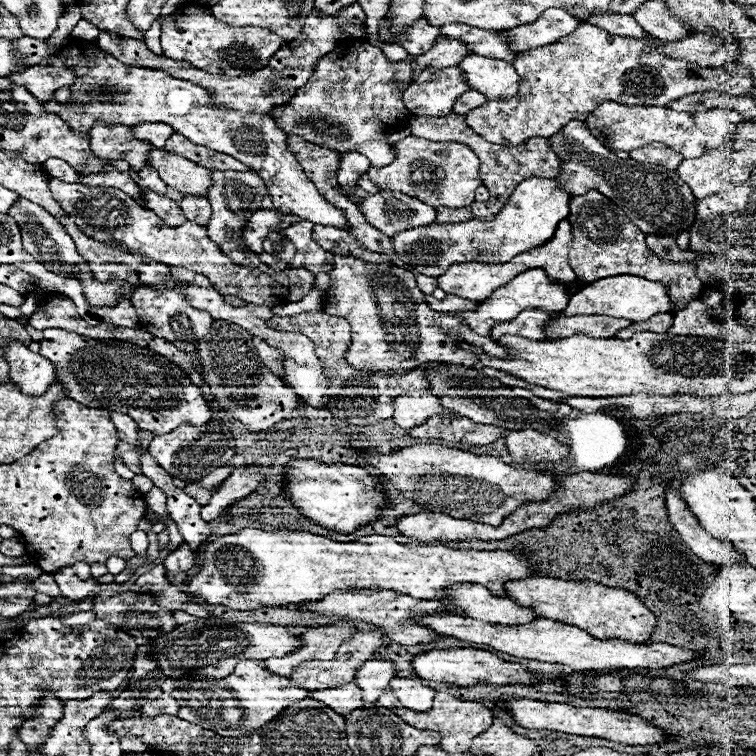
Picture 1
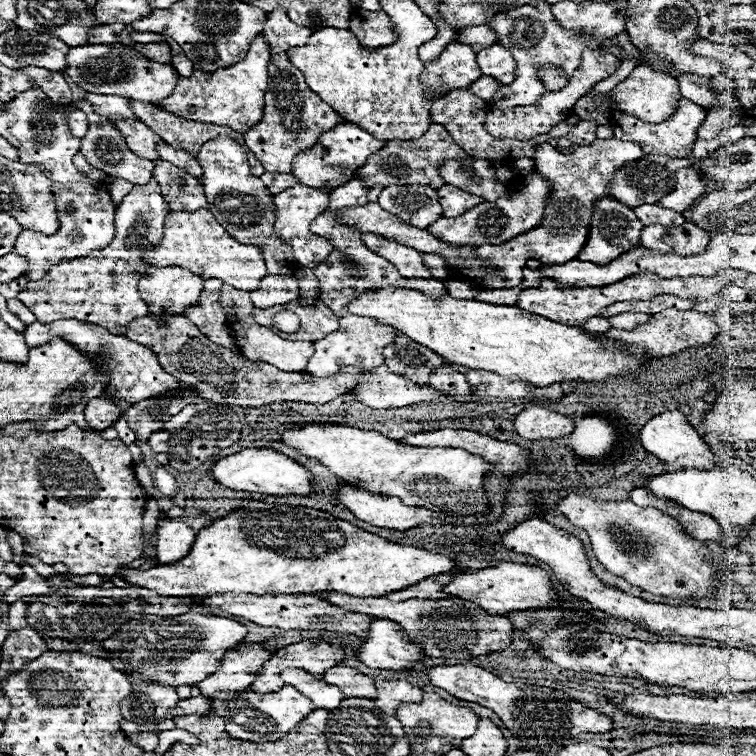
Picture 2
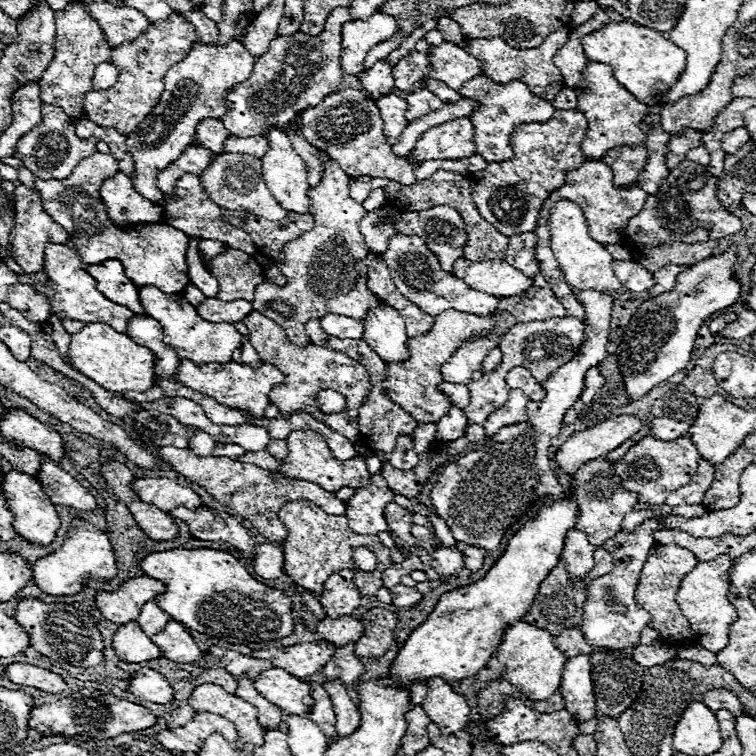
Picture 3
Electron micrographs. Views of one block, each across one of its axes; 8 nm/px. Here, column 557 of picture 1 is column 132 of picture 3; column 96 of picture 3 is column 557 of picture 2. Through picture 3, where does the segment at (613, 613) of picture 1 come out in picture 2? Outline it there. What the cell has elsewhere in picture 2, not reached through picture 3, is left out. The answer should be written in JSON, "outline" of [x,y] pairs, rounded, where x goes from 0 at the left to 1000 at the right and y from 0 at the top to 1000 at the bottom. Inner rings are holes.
{"outline":[[[667,743],[653,751],[640,751],[630,757],[611,757],[603,759],[601,767],[587,775],[590,786],[598,786],[603,791],[614,791],[619,796],[627,796],[630,802],[646,807],[646,812],[661,812],[669,815],[675,810],[690,810],[690,807],[714,807],[714,804],[741,804],[743,794],[730,778],[725,767],[725,757],[720,757],[712,749],[696,749],[696,746],[677,746]]]}

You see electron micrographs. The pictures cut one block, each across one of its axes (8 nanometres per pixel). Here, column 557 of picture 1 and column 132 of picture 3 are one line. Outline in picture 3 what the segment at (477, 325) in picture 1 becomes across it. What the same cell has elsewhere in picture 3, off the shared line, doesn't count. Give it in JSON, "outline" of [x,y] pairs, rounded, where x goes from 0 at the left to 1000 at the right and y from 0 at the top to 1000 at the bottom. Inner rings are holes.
{"outline":[[[159,344],[119,349],[114,357],[116,357],[116,362],[122,362],[122,368],[127,368],[130,384],[140,394],[148,394],[148,399],[159,399],[161,405],[169,405],[177,415],[190,415],[190,405],[185,402],[183,381],[164,362],[164,352]]]}

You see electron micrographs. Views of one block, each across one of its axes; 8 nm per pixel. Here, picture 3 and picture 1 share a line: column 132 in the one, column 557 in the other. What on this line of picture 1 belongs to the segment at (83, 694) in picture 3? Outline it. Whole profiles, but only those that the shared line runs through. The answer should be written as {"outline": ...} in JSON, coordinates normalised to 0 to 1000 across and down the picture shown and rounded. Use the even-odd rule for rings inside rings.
{"outline":[[[672,926],[672,942],[677,942],[680,952],[701,966],[733,966],[733,968],[754,968],[762,974],[783,974],[783,976],[799,976],[810,981],[820,981],[828,987],[857,987],[857,984],[873,984],[884,981],[884,971],[868,960],[862,960],[857,952],[815,942],[815,939],[799,939],[799,937],[759,937],[754,931],[741,929],[709,929],[709,926]]]}

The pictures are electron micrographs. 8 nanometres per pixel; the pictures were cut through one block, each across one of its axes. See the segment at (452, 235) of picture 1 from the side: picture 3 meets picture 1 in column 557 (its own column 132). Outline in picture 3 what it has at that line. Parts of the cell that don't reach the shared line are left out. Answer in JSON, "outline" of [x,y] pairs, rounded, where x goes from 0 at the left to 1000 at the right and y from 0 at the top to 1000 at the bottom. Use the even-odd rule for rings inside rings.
{"outline":[[[164,228],[151,230],[132,246],[138,272],[143,272],[143,288],[153,299],[183,299],[183,296],[217,296],[217,278],[209,270],[193,265],[177,251],[175,235]]]}

